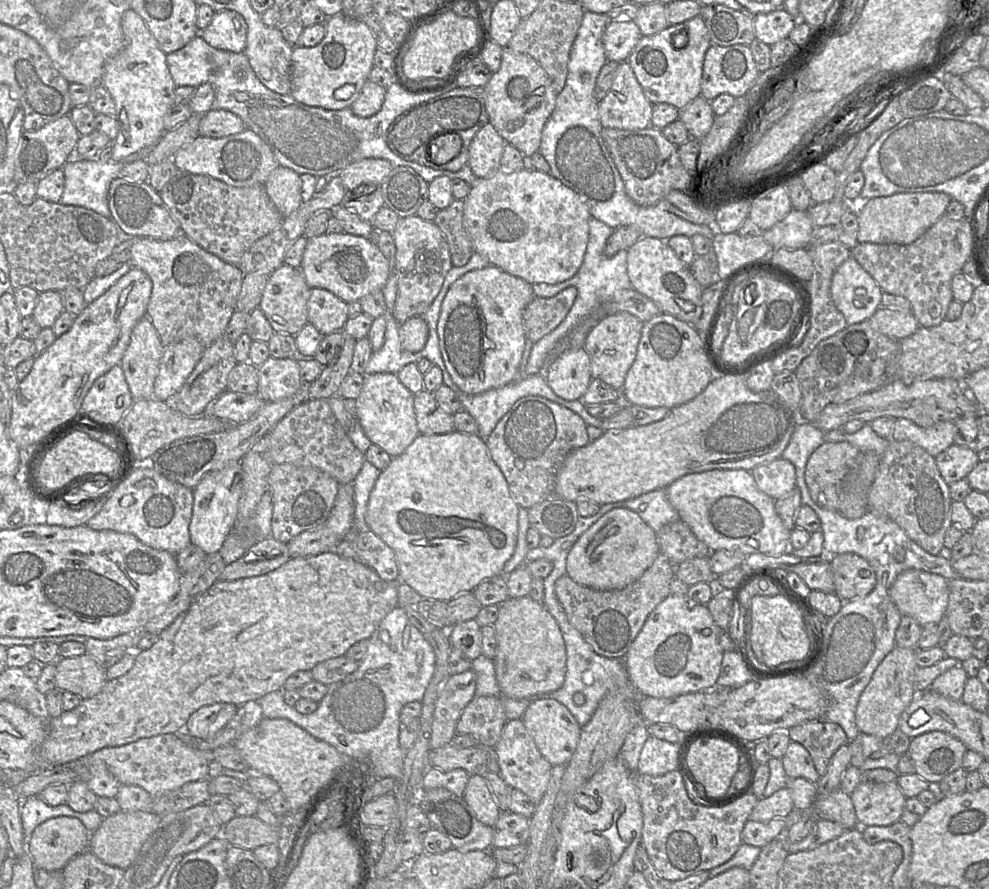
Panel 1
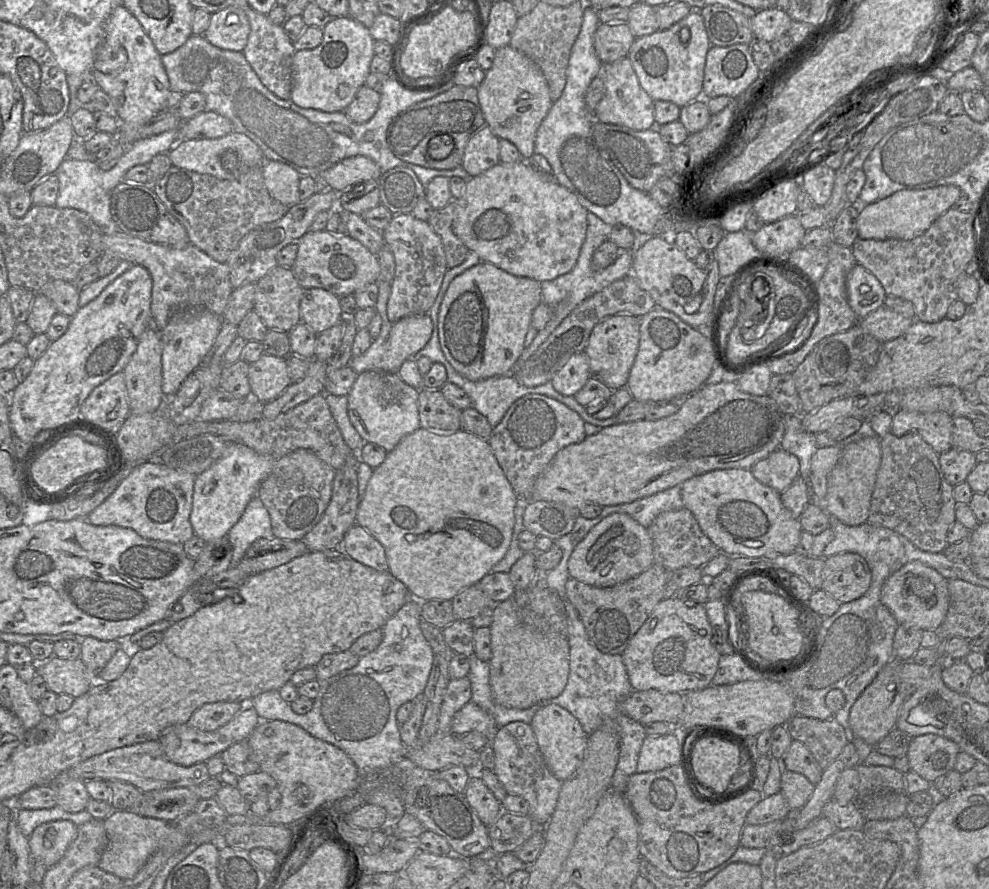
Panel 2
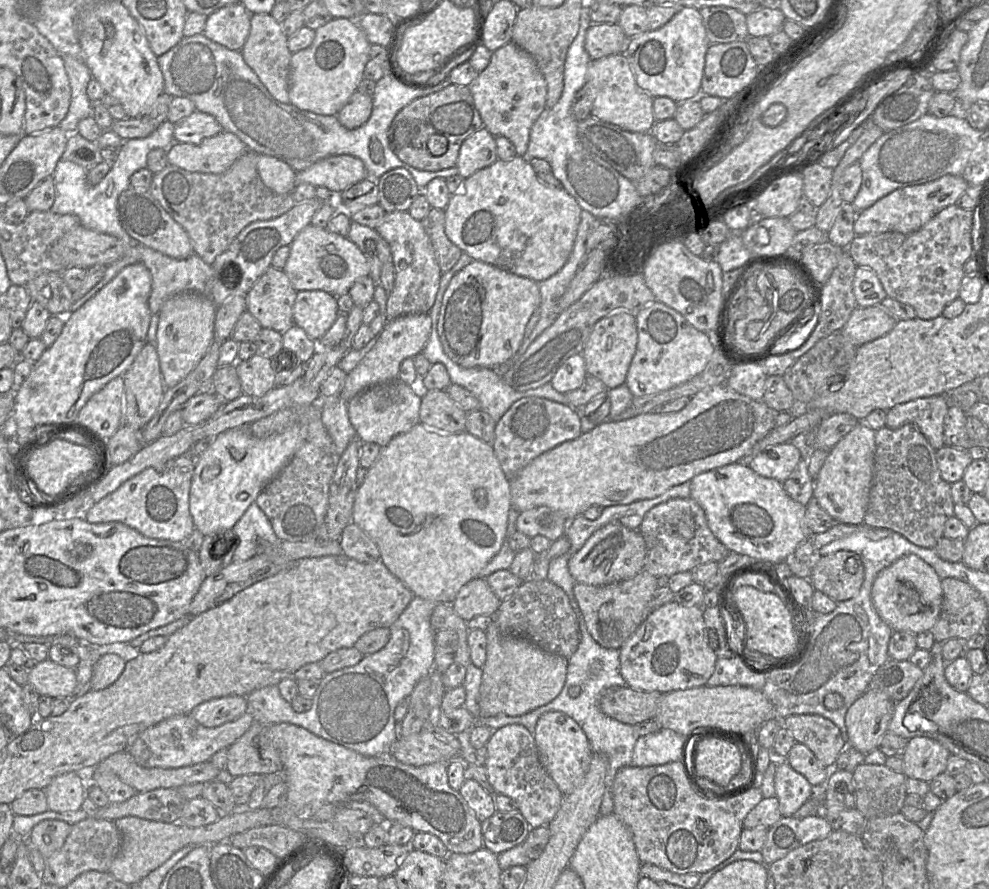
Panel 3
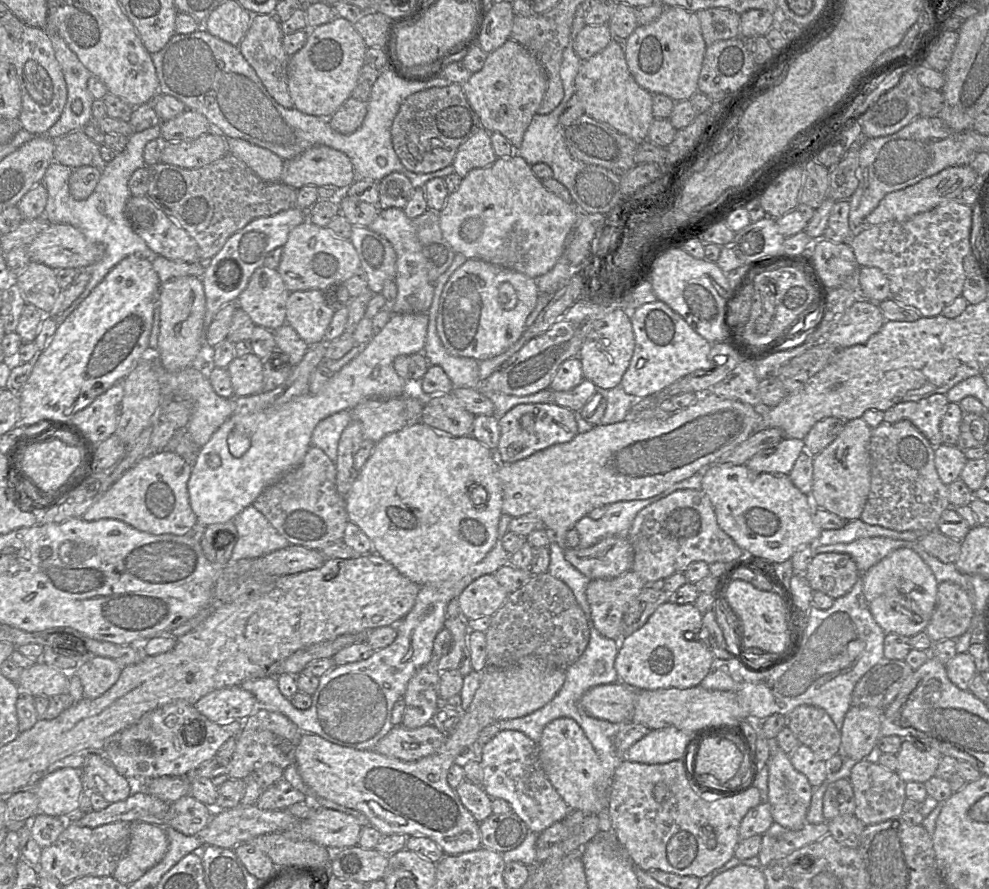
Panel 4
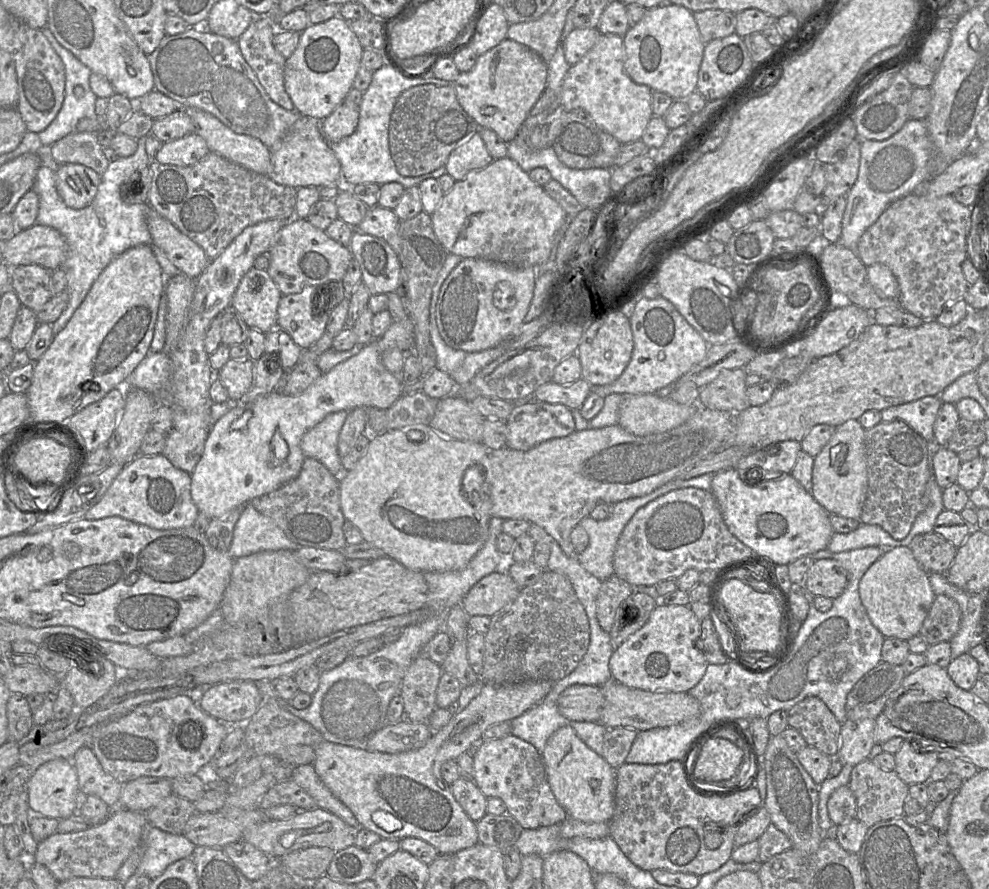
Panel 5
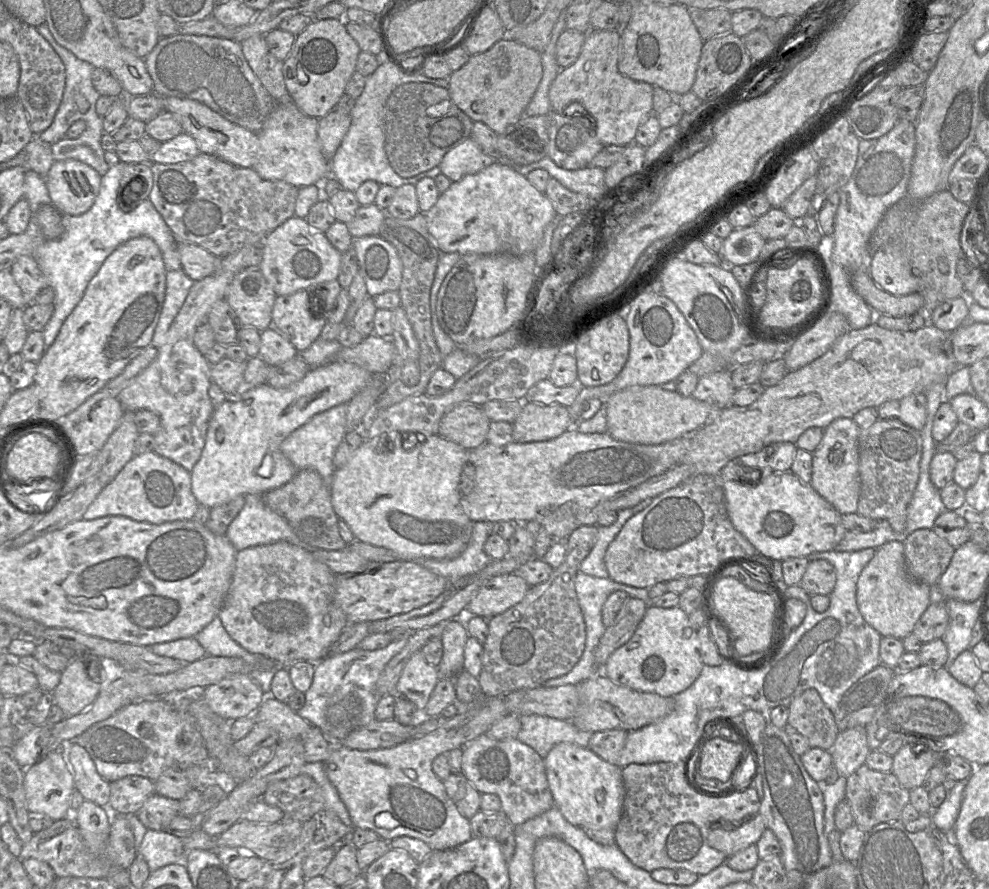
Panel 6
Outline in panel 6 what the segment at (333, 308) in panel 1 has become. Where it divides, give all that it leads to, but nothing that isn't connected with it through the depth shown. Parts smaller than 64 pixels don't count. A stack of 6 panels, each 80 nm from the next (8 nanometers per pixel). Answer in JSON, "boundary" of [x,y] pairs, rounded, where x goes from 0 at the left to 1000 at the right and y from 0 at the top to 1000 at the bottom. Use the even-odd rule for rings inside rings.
{"boundary":[[[301,326],[292,332],[280,333],[275,348],[275,367],[289,379],[302,397],[324,379],[331,362],[329,357],[324,355],[325,349],[320,350],[321,342],[325,342],[322,336],[320,339],[317,336],[319,332],[313,332],[311,326]]]}

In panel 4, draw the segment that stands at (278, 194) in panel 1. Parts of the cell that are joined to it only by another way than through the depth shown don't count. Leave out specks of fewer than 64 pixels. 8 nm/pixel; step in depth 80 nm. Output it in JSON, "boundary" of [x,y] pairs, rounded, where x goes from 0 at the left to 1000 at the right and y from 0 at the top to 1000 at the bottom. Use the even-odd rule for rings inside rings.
{"boundary":[[[230,155],[232,172],[246,181],[264,201],[284,204],[287,180],[275,170],[241,155]]]}

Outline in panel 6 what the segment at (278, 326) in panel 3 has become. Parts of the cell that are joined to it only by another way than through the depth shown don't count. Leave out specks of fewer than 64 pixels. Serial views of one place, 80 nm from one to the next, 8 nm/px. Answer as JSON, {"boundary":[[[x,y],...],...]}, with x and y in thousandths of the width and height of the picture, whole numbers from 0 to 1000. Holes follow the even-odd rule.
{"boundary":[[[248,300],[231,321],[226,337],[238,350],[243,363],[265,373],[275,367],[275,348],[280,331],[270,317],[262,300]]]}

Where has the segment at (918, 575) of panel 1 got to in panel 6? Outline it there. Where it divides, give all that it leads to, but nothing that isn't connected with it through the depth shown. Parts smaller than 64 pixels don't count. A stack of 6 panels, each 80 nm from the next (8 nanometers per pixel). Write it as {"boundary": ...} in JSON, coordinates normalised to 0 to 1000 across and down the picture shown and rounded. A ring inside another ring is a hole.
{"boundary":[[[900,609],[886,618],[883,628],[877,633],[869,647],[866,677],[874,697],[889,711],[891,715],[914,719],[922,712],[926,700],[941,678],[940,659],[924,652],[919,648],[915,636],[913,610]]]}

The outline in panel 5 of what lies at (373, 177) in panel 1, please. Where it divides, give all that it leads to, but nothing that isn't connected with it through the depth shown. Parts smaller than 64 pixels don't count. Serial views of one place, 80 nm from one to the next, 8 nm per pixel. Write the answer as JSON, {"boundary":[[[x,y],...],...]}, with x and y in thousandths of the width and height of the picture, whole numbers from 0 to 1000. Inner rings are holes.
{"boundary":[[[303,130],[293,147],[279,165],[273,165],[275,192],[270,197],[278,205],[298,211],[308,209],[325,210],[328,207],[343,206],[346,192],[335,162],[328,155],[324,137],[312,130]]]}

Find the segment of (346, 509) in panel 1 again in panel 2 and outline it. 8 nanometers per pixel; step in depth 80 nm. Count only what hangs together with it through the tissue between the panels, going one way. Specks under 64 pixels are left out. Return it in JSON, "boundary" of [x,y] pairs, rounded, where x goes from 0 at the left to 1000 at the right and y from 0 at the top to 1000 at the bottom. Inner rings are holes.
{"boundary":[[[362,510],[352,513],[347,525],[340,529],[337,541],[335,562],[324,586],[304,607],[312,620],[327,620],[338,618],[347,607],[349,600],[360,588],[363,569],[361,531],[364,517]]]}

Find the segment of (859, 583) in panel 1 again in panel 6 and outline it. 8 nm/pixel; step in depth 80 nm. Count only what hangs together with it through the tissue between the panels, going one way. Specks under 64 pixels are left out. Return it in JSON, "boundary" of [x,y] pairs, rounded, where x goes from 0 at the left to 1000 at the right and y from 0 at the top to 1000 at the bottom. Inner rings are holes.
{"boundary":[[[827,629],[817,633],[808,658],[819,669],[839,669],[845,652],[843,637],[836,630]]]}

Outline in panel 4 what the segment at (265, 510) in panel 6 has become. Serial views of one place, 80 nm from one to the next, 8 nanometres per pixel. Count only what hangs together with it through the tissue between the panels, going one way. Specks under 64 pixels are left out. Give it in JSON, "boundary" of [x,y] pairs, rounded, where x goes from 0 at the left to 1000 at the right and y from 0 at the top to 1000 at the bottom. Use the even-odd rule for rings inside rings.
{"boundary":[[[255,567],[237,583],[237,591],[241,609],[234,632],[261,628],[293,613]]]}

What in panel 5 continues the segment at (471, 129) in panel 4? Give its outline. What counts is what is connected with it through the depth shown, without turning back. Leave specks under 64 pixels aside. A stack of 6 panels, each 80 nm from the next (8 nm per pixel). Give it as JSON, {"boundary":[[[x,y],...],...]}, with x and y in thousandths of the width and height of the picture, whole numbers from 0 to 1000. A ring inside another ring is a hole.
{"boundary":[[[439,94],[417,97],[403,107],[394,130],[392,146],[394,173],[403,196],[411,199],[426,198],[450,187],[455,172],[473,159],[484,144],[482,137],[463,115],[458,94],[450,98]]]}

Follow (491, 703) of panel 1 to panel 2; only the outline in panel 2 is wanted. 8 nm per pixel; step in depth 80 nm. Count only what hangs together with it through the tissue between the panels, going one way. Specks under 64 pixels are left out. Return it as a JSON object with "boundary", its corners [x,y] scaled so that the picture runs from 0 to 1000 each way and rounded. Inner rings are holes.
{"boundary":[[[477,789],[473,790],[459,803],[456,813],[456,825],[467,828],[474,823],[482,822],[490,827],[495,832],[494,837],[496,837],[496,832],[504,819],[505,818],[503,817],[499,808]]]}

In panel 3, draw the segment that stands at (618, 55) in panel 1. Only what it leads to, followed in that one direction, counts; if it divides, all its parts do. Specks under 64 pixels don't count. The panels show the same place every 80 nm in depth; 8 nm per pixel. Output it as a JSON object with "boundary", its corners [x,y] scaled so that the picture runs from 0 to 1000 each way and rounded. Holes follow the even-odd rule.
{"boundary":[[[625,26],[599,27],[593,36],[592,55],[598,67],[619,61],[632,61],[635,44]]]}

